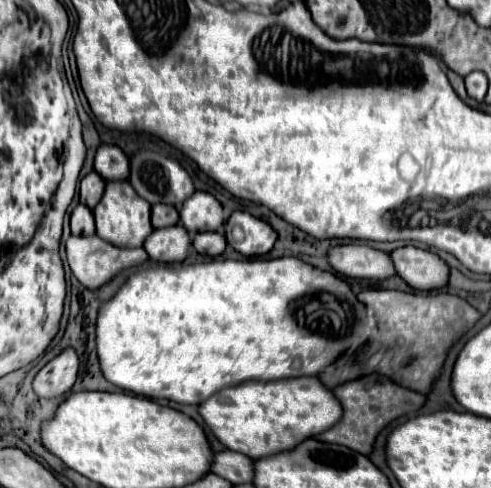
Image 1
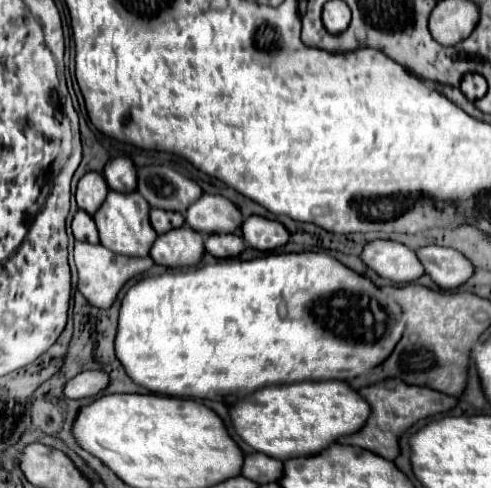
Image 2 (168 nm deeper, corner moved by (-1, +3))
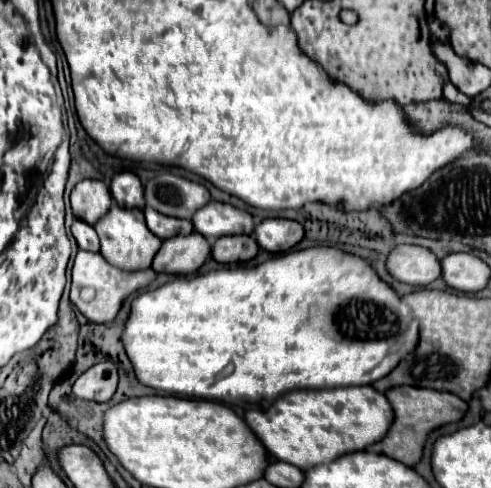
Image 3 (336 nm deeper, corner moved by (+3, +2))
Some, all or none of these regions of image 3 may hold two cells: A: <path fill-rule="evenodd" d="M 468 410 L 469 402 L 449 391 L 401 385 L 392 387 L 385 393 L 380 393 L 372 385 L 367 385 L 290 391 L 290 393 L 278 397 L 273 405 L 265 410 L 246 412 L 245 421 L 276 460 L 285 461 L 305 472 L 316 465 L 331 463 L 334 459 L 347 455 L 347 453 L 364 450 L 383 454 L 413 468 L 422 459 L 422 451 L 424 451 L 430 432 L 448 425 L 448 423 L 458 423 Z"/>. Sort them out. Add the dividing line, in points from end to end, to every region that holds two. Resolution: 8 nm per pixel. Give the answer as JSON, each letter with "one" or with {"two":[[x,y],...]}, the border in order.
{"A":{"two":[[386,393],[387,400],[394,412],[394,420],[382,439],[374,442],[367,449]]}}

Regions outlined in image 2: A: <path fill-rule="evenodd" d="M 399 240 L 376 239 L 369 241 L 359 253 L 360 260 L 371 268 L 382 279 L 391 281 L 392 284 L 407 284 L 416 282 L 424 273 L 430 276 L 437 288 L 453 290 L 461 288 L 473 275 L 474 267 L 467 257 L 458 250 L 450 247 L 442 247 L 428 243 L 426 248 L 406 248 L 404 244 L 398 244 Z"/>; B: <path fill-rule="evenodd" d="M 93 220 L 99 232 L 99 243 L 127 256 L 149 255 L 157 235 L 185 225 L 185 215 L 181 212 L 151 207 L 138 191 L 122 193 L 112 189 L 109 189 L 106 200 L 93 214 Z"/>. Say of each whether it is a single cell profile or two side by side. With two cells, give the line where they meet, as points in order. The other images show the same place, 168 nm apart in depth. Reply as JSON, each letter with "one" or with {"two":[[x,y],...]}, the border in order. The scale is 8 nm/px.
{"A":{"two":[[415,248],[415,256],[425,272]]},"B":{"two":[[151,207],[148,212],[148,219],[151,227],[157,234]]}}

